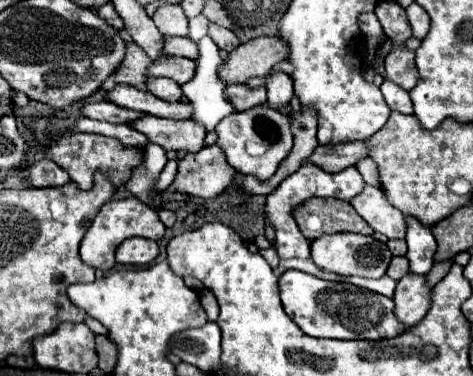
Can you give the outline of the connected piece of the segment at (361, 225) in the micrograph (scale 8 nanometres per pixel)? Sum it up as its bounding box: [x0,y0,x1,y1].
[294,198,374,240]

